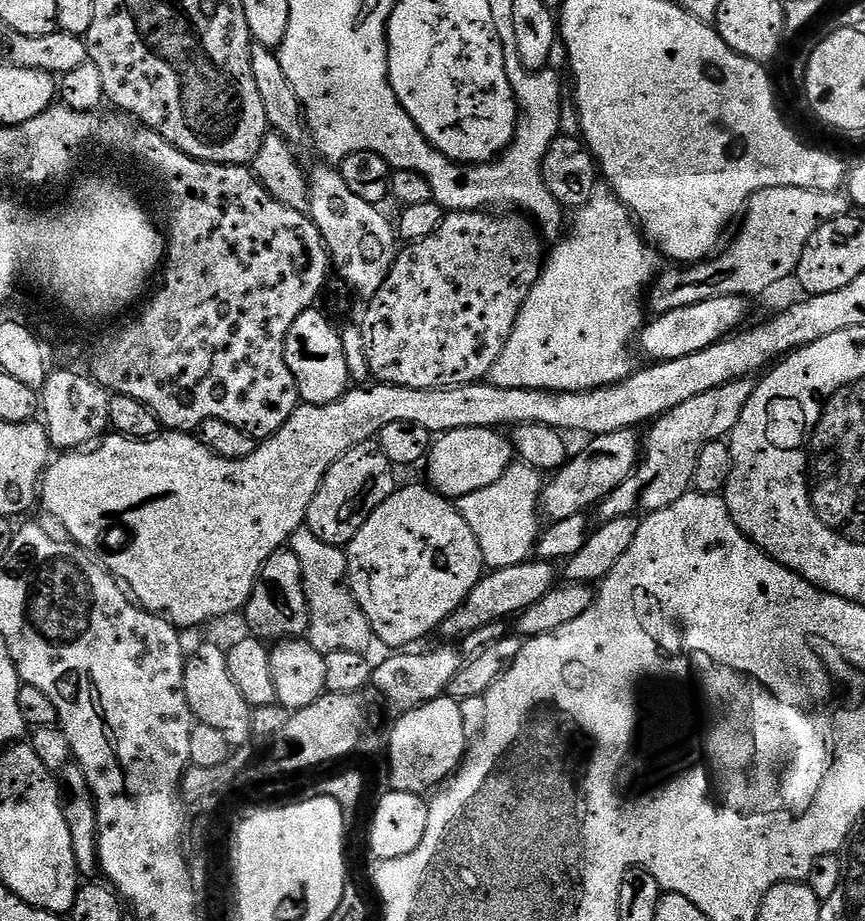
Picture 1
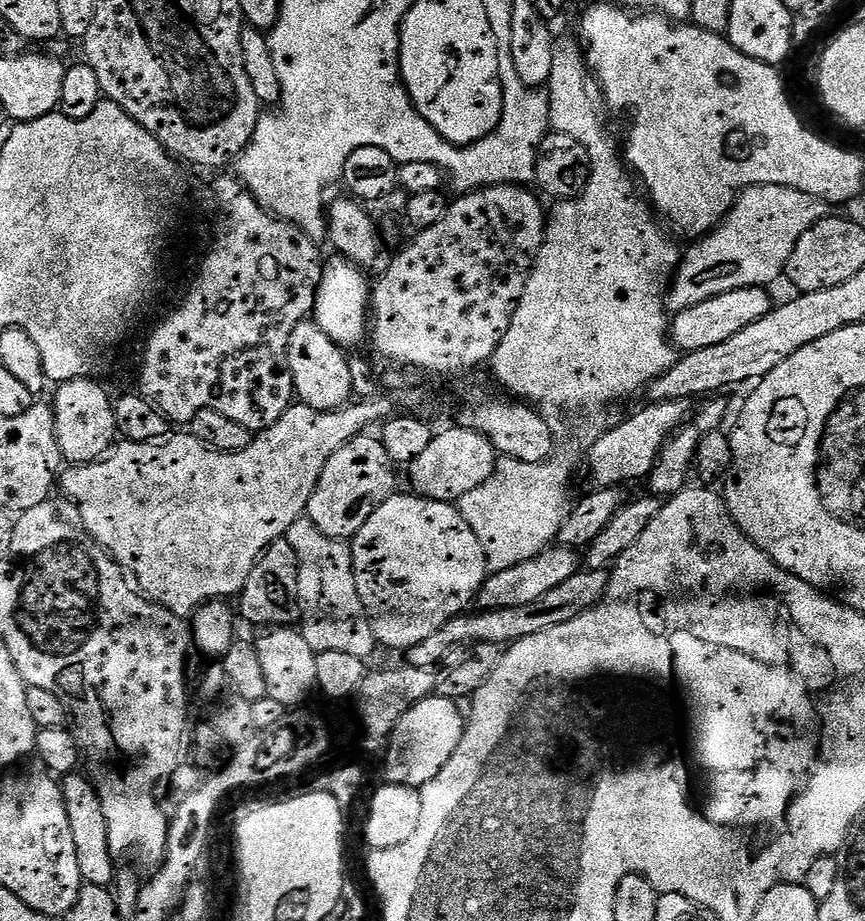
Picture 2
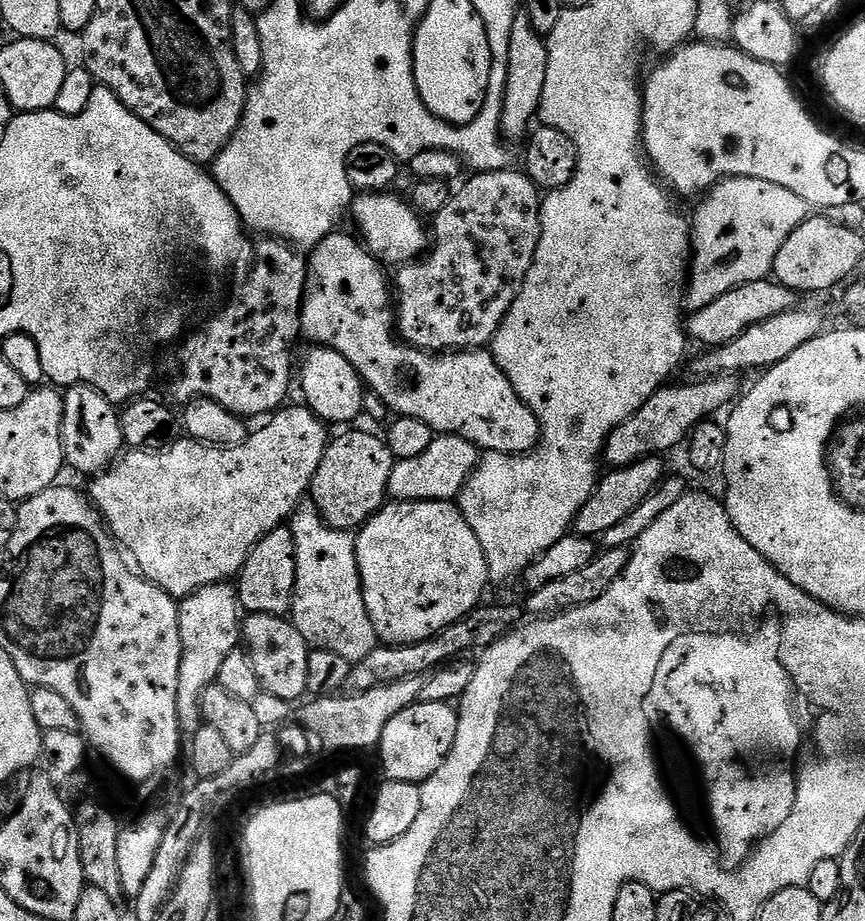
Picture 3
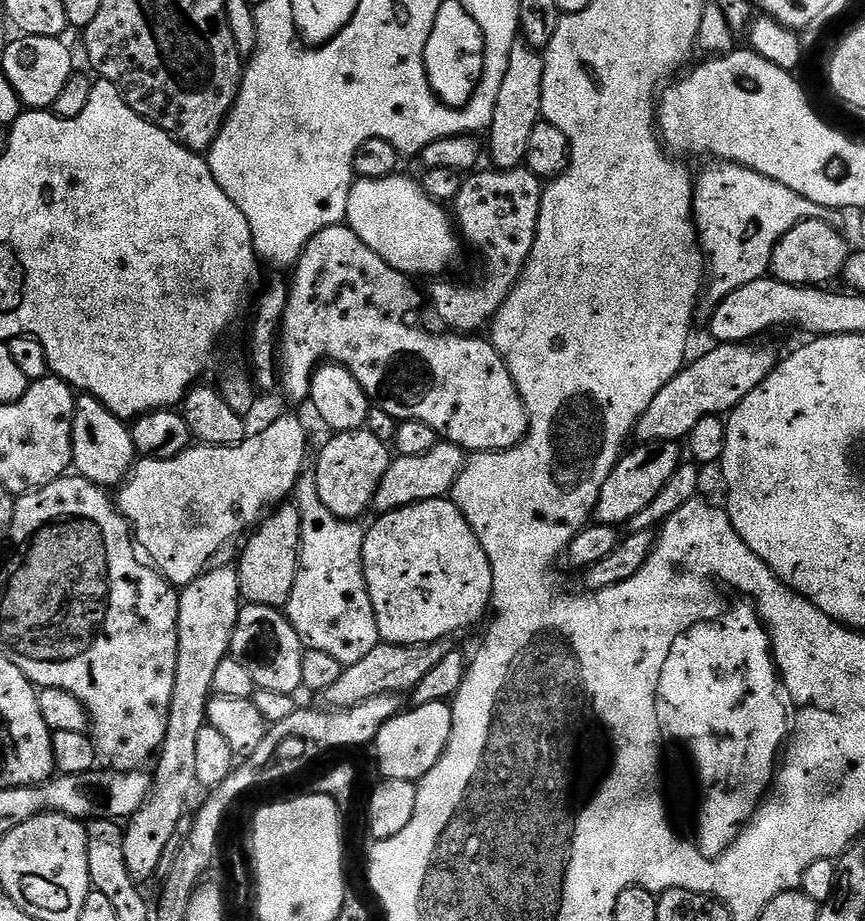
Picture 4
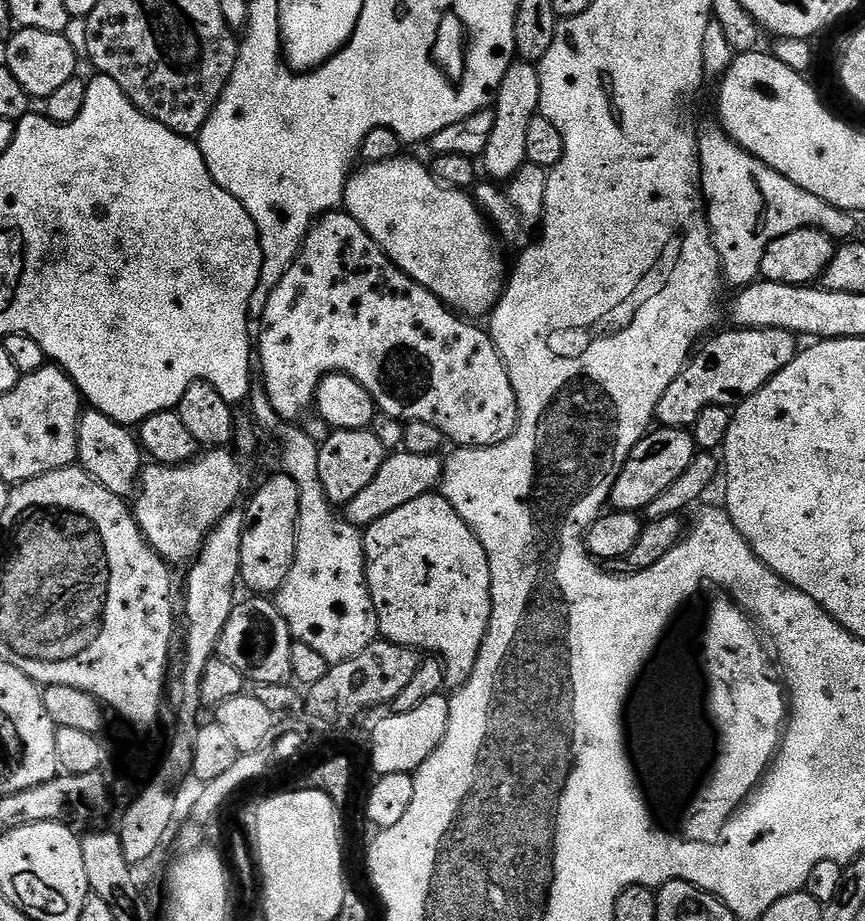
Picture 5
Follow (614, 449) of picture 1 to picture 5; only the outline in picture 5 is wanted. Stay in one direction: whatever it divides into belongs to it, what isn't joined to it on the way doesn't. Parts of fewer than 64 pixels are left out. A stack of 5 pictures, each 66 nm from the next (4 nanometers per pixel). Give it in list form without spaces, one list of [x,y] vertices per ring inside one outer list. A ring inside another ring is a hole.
[[[733,327],[731,331],[717,331],[708,338],[713,340],[705,339],[699,345],[698,351],[685,364],[684,371],[674,378],[674,382],[670,382],[670,390],[662,394],[654,419],[657,425],[688,428],[696,421],[698,414],[710,406],[717,404],[731,409],[739,405],[744,397],[762,390],[762,386],[776,377],[798,351],[797,337],[786,330]]]

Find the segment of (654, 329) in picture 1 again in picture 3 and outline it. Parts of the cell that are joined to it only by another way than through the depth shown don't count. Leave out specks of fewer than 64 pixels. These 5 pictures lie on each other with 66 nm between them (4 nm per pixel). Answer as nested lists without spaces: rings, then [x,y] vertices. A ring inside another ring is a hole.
[[[775,278],[746,282],[746,286],[738,286],[722,298],[714,298],[710,306],[691,313],[686,320],[686,332],[700,344],[708,344],[709,349],[721,348],[723,344],[734,342],[750,326],[758,326],[758,322],[766,322],[766,318],[774,318],[774,314],[782,314],[790,310],[797,303],[797,293],[784,284],[779,284]]]

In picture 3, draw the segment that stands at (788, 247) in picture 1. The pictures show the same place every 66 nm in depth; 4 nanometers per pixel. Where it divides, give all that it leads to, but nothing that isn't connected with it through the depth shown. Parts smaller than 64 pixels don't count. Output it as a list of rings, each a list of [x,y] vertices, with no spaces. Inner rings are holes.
[[[729,176],[703,193],[700,202],[696,213],[690,216],[693,254],[686,285],[686,308],[689,313],[710,306],[714,298],[722,298],[722,294],[738,286],[746,286],[746,282],[769,279],[774,260],[778,258],[778,250],[782,250],[786,238],[790,238],[790,234],[794,234],[794,230],[798,230],[798,226],[802,226],[802,222],[810,215],[810,205],[798,198],[794,190],[786,190],[786,186],[774,186],[774,182],[762,182],[762,178]]]

